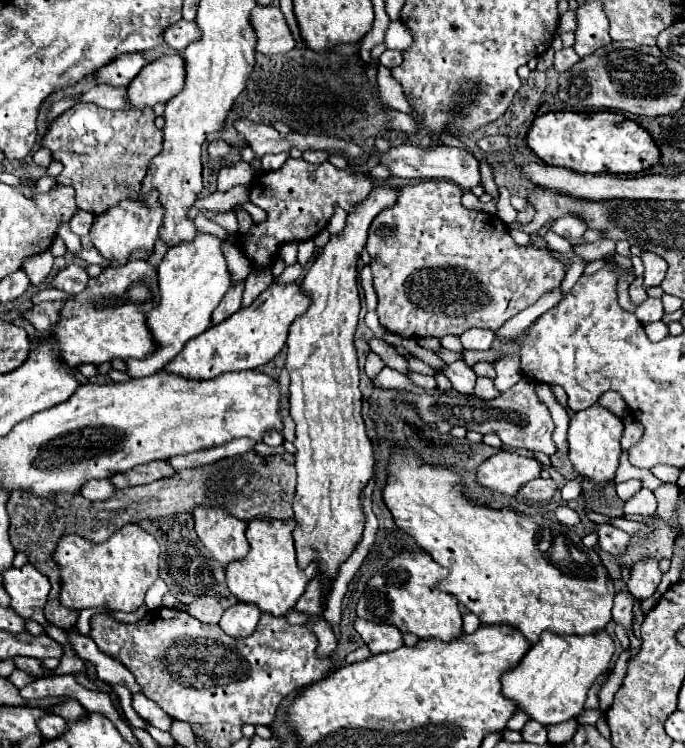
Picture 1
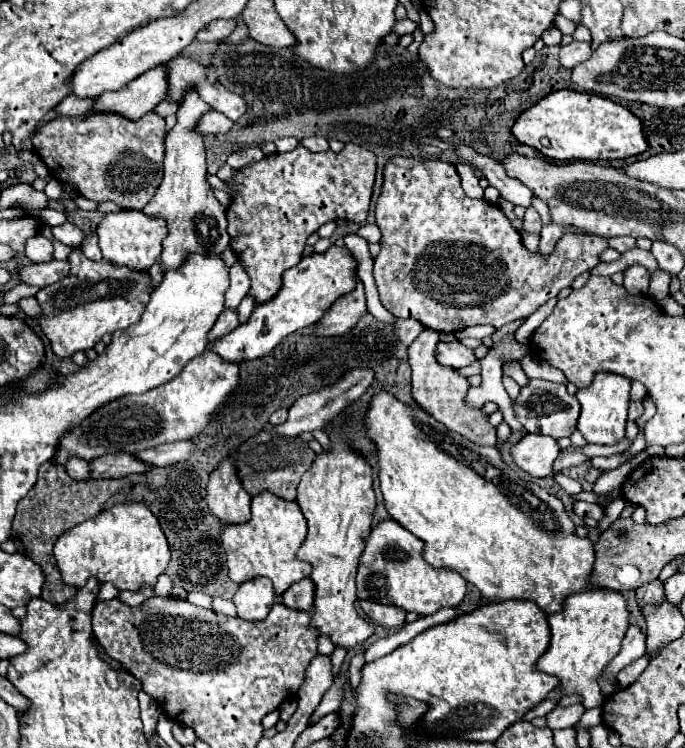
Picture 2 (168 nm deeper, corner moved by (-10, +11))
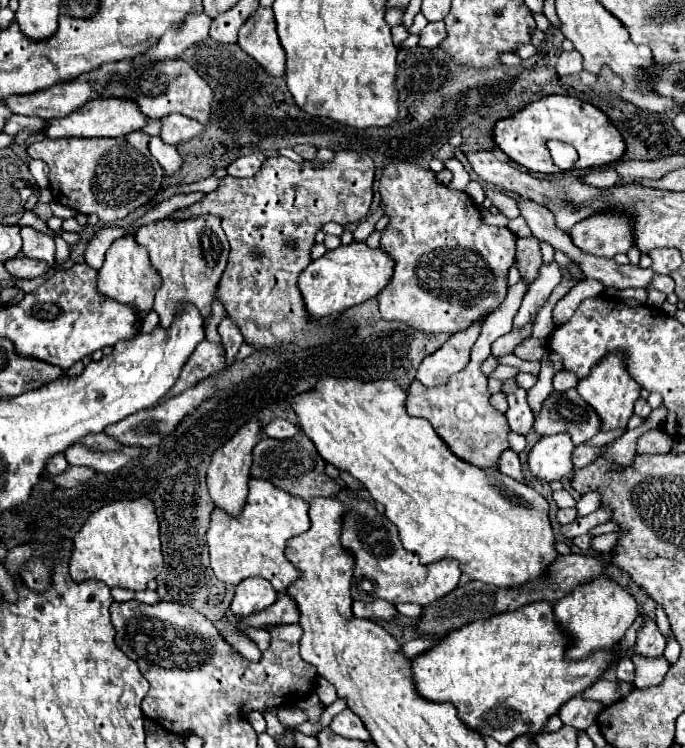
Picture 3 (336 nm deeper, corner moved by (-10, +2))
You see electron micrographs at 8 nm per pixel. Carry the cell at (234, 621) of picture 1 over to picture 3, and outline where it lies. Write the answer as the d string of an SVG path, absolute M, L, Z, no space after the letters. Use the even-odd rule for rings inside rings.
M246 578L236 586L234 600L230 604L230 612L236 616L250 616L260 610L266 610L272 602L276 602L278 594L264 578Z

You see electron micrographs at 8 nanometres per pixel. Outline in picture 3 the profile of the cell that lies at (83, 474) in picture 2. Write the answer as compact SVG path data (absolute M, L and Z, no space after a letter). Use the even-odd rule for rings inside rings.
M54 454L52 458L48 458L48 464L46 464L48 474L62 474L66 468L68 468L68 462L64 454Z

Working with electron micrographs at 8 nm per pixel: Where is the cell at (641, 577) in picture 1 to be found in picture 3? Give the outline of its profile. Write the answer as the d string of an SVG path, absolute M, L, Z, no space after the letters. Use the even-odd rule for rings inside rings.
M646 618L644 626L638 630L634 654L644 658L658 658L664 652L664 648L666 648L666 638L660 634L656 622Z

